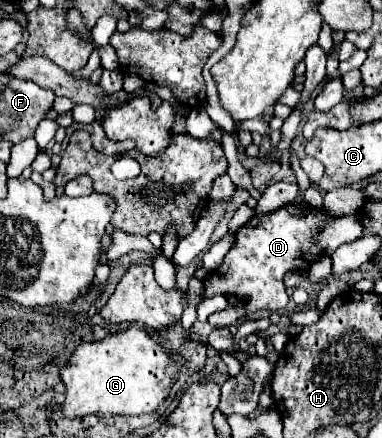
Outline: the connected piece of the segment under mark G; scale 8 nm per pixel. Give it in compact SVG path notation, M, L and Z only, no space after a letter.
M131 326L119 334L111 334L97 342L77 346L71 360L61 368L61 380L67 386L63 414L67 418L81 418L87 414L97 416L141 416L155 412L177 382L177 372L167 374L167 366L175 364L179 370L185 364L177 352L161 346L153 334L139 326Z

